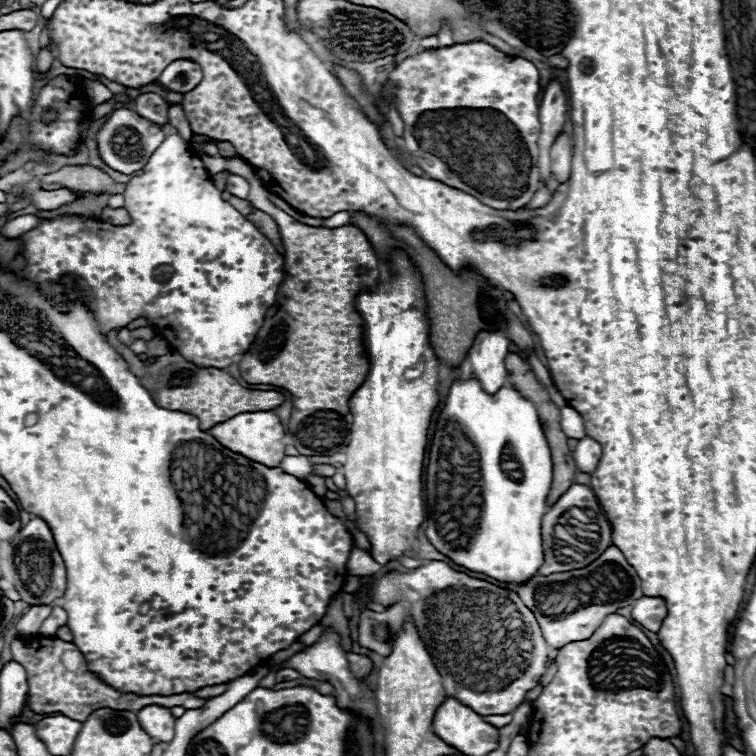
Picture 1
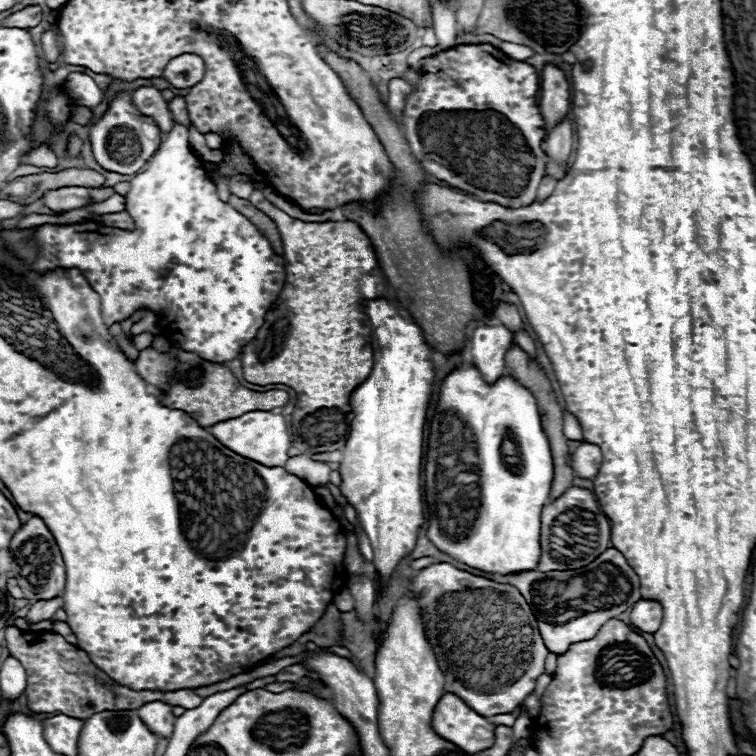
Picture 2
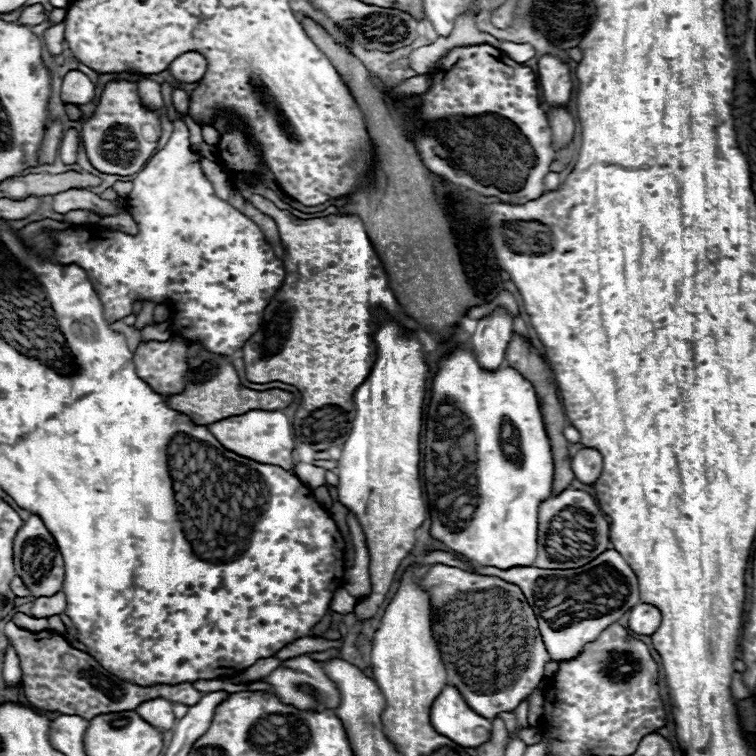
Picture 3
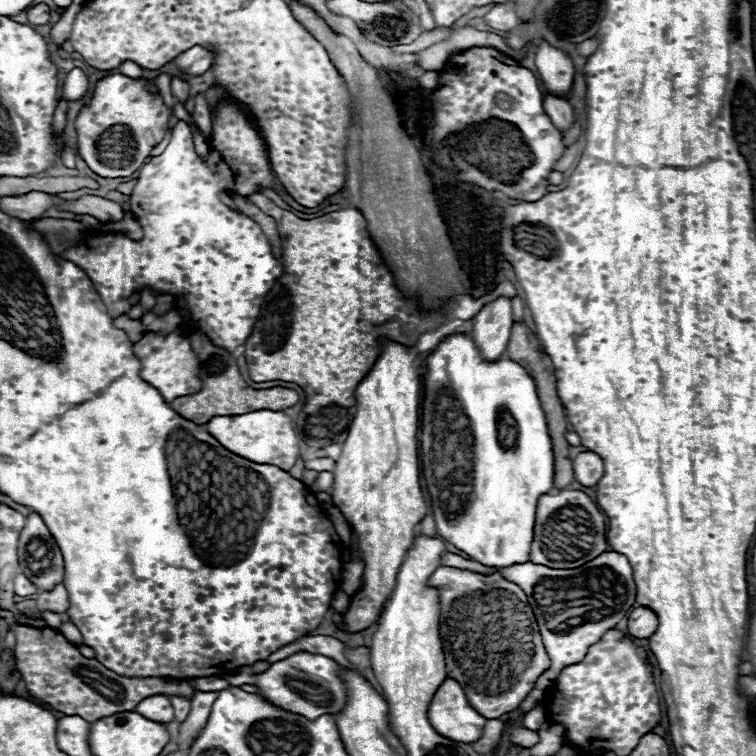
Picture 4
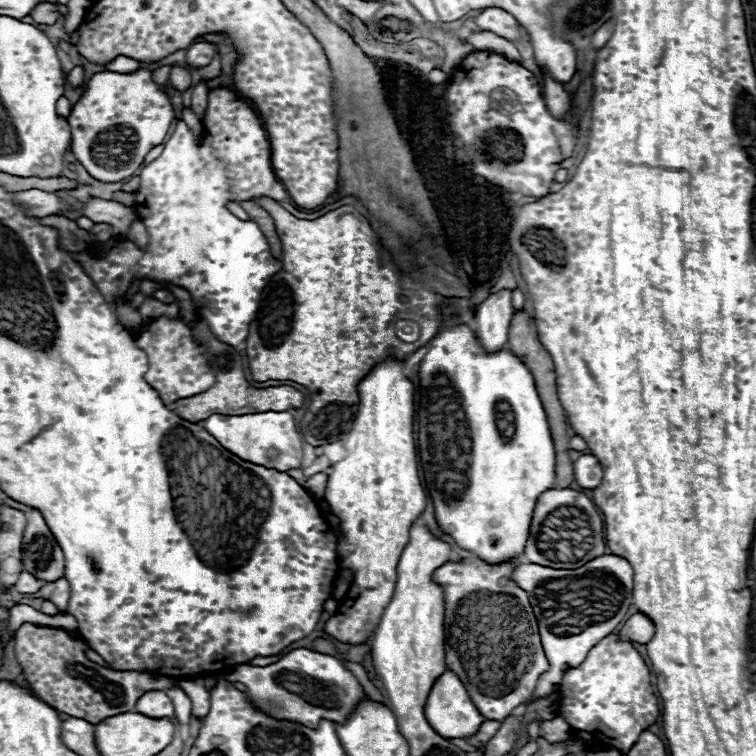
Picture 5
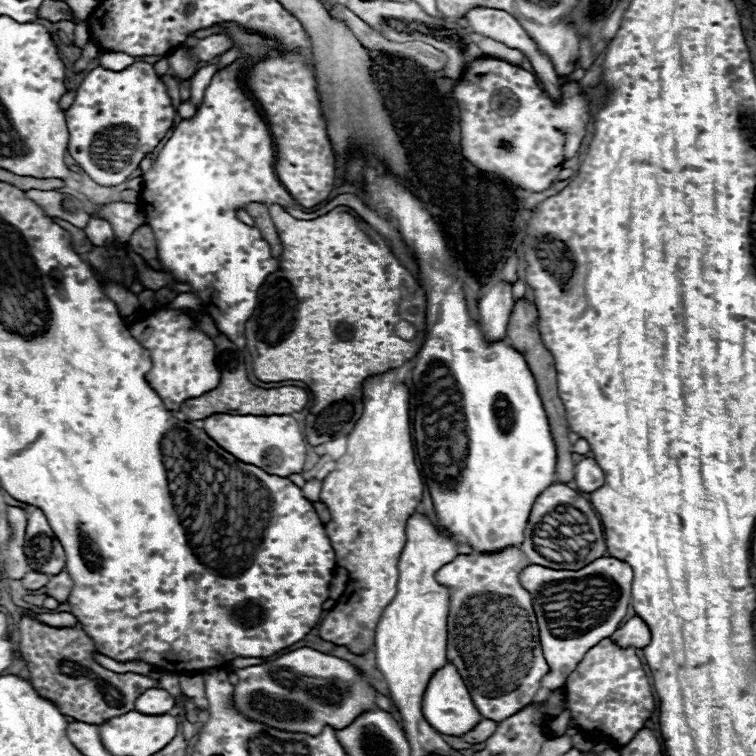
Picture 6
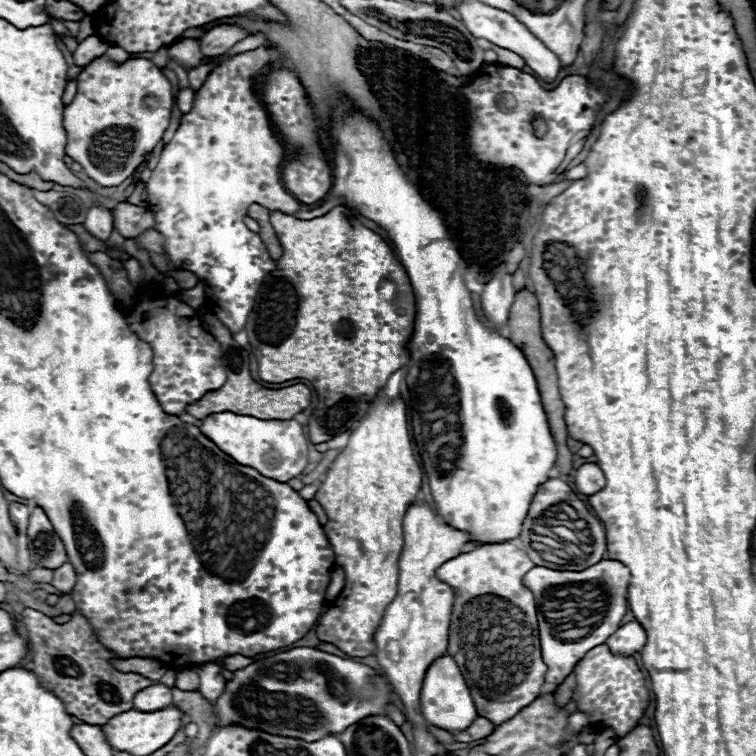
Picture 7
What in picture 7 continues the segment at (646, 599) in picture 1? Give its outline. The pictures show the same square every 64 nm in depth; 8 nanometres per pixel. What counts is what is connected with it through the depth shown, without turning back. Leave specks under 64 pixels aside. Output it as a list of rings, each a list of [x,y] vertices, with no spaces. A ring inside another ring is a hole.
[[[632,620],[624,626],[620,626],[608,640],[608,646],[612,646],[612,652],[616,654],[634,654],[640,652],[646,644],[646,630],[640,622]]]

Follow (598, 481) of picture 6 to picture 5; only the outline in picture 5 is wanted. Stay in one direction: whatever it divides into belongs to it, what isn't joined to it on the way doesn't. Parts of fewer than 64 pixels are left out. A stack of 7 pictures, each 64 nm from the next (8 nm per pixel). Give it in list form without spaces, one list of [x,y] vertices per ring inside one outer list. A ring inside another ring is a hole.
[[[582,454],[574,462],[574,478],[582,488],[596,488],[602,482],[602,464],[594,454]]]

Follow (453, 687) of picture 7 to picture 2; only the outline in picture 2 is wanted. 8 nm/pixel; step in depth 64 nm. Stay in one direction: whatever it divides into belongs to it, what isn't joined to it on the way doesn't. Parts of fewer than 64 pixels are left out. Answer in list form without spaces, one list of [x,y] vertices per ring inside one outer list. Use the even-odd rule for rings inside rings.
[[[444,694],[432,714],[432,728],[444,740],[468,754],[478,754],[494,744],[494,724],[468,708],[456,694]]]

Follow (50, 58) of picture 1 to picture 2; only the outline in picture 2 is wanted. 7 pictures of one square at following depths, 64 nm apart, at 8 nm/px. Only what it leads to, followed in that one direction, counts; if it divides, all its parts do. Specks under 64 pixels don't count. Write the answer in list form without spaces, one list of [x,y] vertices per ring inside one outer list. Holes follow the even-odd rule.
[[[44,32],[42,34],[42,52],[44,52],[44,60],[46,62],[56,62],[60,56],[60,48],[58,48],[58,38],[54,32]]]

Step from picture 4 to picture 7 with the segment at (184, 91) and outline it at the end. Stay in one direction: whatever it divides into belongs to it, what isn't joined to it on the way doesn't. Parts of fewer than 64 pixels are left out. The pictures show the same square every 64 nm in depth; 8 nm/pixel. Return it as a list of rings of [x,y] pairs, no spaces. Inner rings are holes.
[[[182,38],[182,40],[174,42],[172,46],[168,46],[168,56],[172,60],[176,60],[184,70],[196,68],[204,60],[204,56],[200,54],[198,40],[192,40],[192,38]]]

